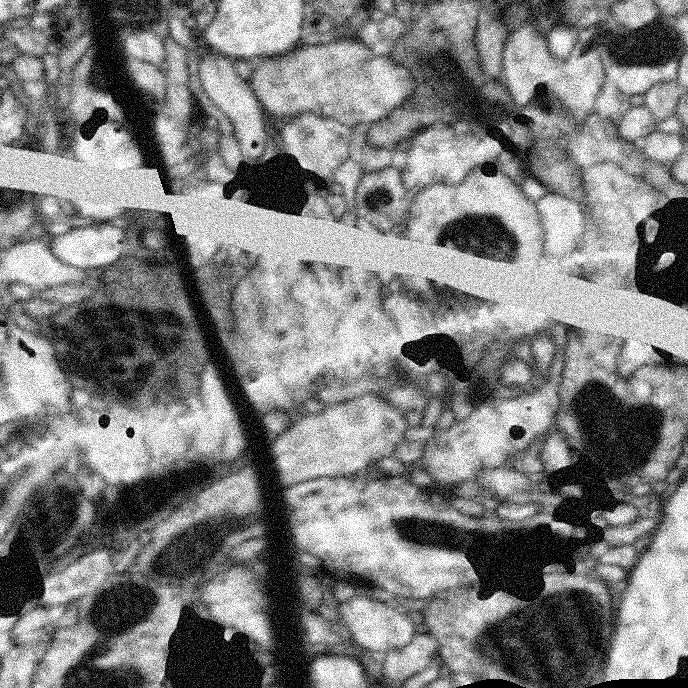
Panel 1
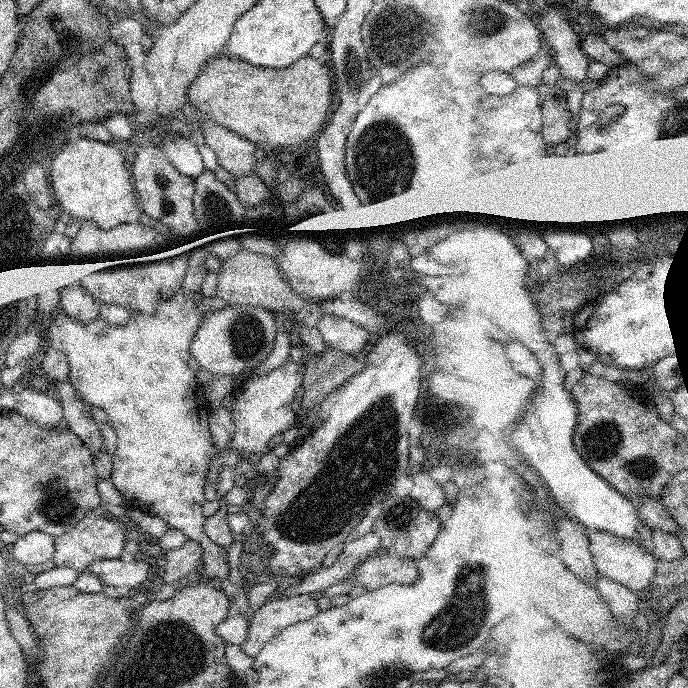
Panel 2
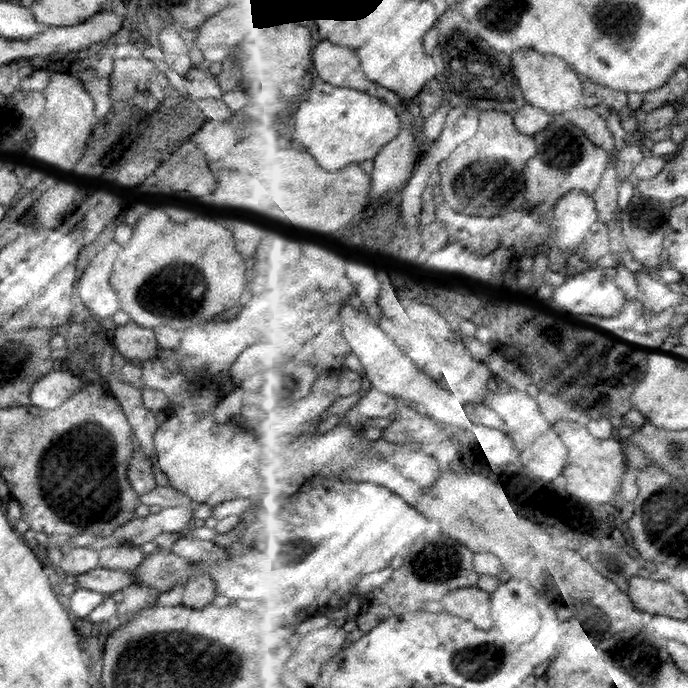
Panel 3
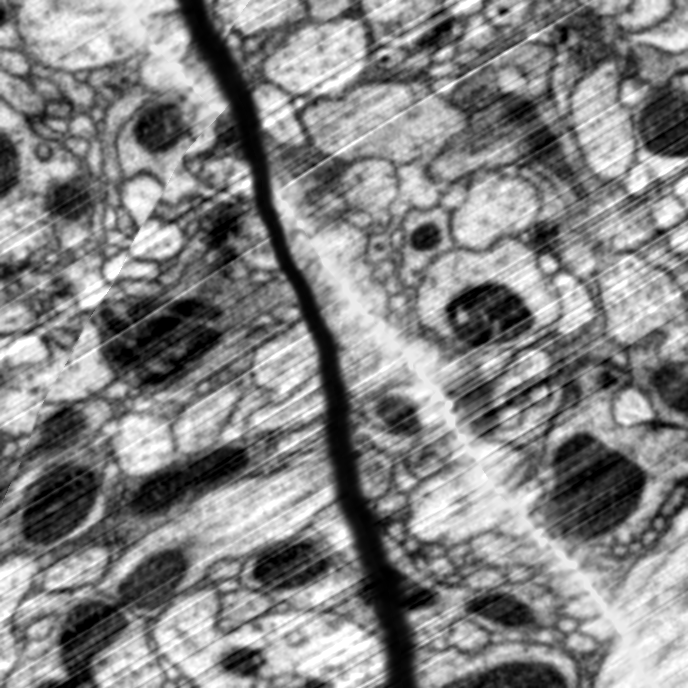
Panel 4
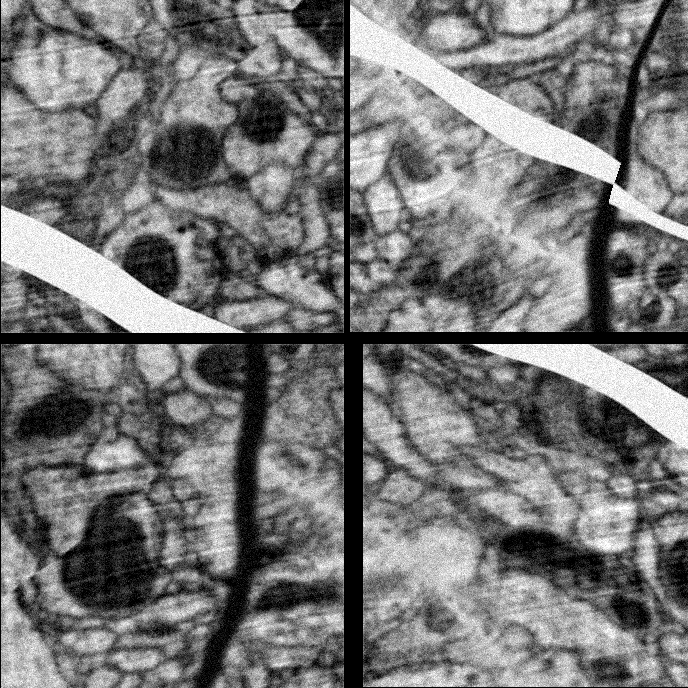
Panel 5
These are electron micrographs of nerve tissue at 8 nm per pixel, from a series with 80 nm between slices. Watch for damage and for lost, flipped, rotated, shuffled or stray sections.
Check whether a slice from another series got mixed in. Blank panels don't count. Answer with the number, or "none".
none

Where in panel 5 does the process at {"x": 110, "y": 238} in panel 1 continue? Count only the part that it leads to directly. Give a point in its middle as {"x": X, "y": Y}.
{"x": 281, "y": 278}

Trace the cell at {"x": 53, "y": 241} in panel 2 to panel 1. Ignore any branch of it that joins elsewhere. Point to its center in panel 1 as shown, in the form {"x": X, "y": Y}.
{"x": 564, "y": 221}

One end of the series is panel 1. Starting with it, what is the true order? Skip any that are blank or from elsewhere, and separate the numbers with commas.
1, 4, 3, 5, 2

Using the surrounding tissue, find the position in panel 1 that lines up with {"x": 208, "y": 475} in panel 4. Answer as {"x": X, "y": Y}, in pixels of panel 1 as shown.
{"x": 193, "y": 482}

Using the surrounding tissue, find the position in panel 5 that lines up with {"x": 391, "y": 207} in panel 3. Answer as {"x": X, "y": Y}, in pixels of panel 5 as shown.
{"x": 111, "y": 150}

